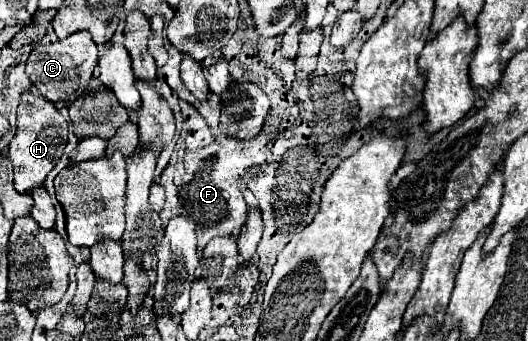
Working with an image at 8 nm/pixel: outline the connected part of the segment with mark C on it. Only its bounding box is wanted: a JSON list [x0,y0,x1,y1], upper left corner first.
[27,30,97,102]

